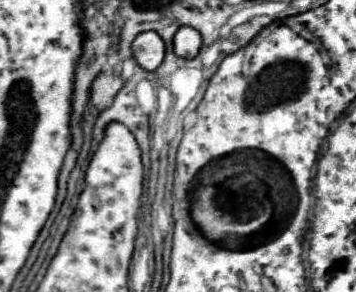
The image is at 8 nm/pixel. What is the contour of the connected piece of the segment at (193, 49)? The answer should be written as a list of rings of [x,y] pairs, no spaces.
[[[183,27],[183,29],[179,29],[175,33],[173,45],[175,45],[175,53],[179,57],[193,59],[199,53],[199,49],[201,49],[201,35],[195,29],[191,29],[191,27]]]

